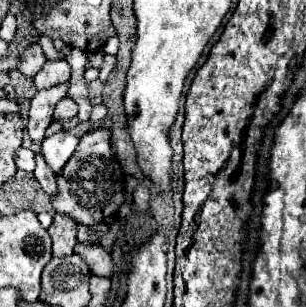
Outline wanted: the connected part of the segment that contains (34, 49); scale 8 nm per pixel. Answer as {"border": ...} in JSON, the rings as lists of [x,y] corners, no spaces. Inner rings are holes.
{"border":[[[35,43],[23,51],[23,55],[19,59],[19,71],[25,77],[35,77],[37,71],[41,71],[41,67],[45,65],[45,61],[47,61],[47,57],[45,57],[41,45]]]}

